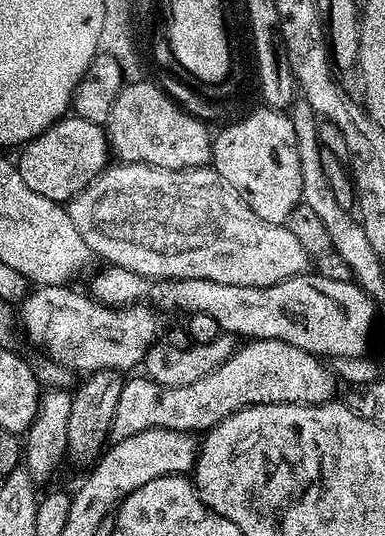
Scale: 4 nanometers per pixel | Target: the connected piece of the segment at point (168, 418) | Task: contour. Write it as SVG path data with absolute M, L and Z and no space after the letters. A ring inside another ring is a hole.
M253 339L239 344L234 353L216 371L204 375L204 379L196 379L196 383L188 383L188 387L172 387L166 389L157 385L145 375L134 375L123 384L120 391L120 403L116 403L116 415L112 419L109 436L114 441L123 441L130 435L140 435L140 431L149 429L171 429L191 435L201 434L219 425L231 413L239 413L252 405L325 405L335 396L336 378L329 368L313 353L300 347L292 347L292 343L284 343L276 339Z

